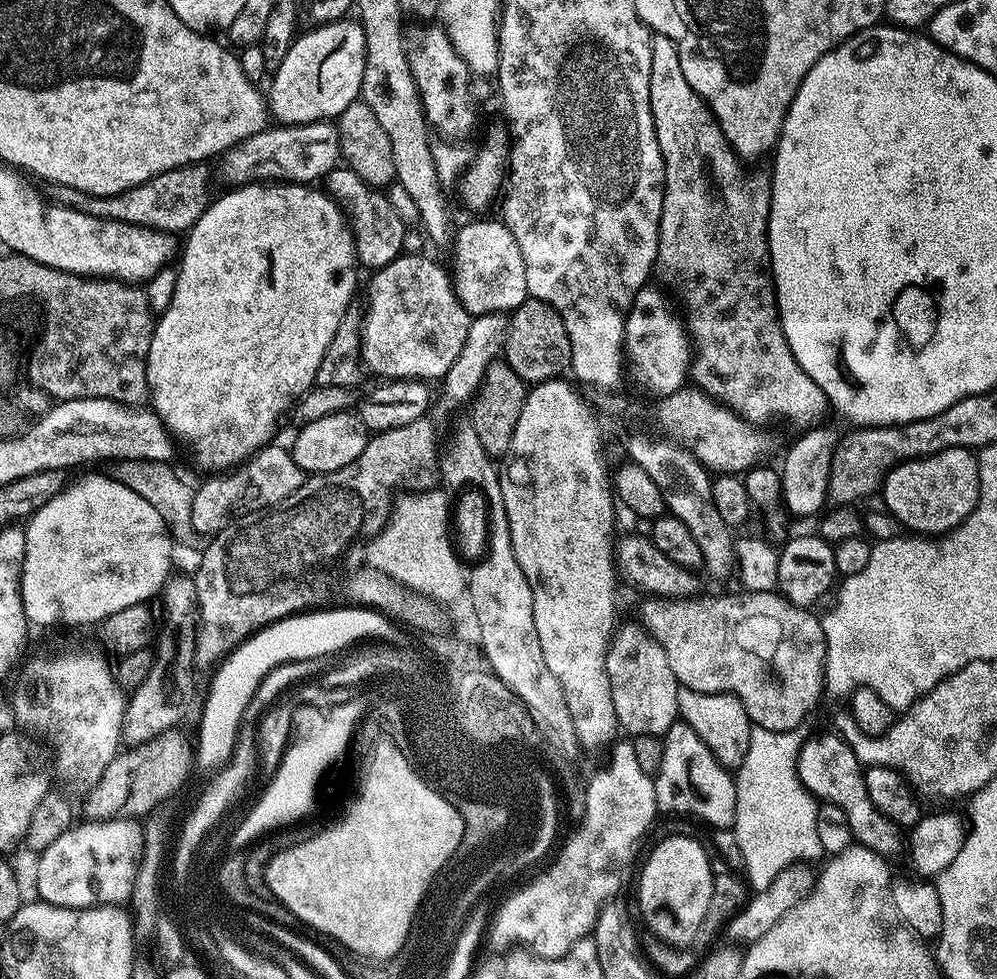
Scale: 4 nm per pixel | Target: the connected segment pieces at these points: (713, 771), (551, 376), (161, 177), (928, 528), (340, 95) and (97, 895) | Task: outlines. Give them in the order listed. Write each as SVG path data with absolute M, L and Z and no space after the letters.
M686 723L670 726L663 737L662 766L656 771L656 807L661 813L685 812L712 824L713 829L733 827L735 822L736 781L733 773L723 768L710 754L706 742Z
M527 299L511 313L508 337L504 343L503 359L525 382L555 380L569 371L572 362L570 338L562 318L541 300Z
M204 162L187 164L181 168L158 174L122 194L113 196L91 196L73 188L60 188L58 200L59 203L90 214L94 218L117 220L123 224L153 228L158 232L184 234L196 225L198 218L202 218L202 214L214 199L214 192L207 188L208 167L209 165Z
M944 448L938 454L923 456L917 460L908 460L897 468L892 468L882 481L884 492L883 507L909 533L925 538L939 538L952 531L976 508L980 497L980 479L976 456L966 448Z
M345 18L335 20L332 24L321 24L301 31L295 42L290 46L290 54L282 58L282 66L271 73L272 85L266 88L266 99L271 115L276 116L281 125L286 124L313 124L319 120L331 121L346 110L355 100L361 99L360 87L362 74L366 66L366 38L362 26L355 19Z
M135 819L84 822L63 832L51 846L39 853L38 894L45 904L58 908L94 908L124 906L129 903L135 886L136 872L144 848L144 831Z

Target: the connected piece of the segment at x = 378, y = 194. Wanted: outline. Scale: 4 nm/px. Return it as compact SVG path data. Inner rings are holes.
M337 166L328 173L326 188L347 219L356 240L356 259L363 267L365 264L368 270L384 268L401 256L405 251L404 220L396 213L395 206L383 196L385 193L381 189L358 178L358 174L347 166Z

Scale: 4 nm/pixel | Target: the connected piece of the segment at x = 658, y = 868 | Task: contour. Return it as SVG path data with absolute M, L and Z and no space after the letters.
M668 836L658 841L640 872L640 912L648 923L647 931L663 940L665 945L687 946L694 934L698 934L698 926L702 926L702 918L706 918L706 910L712 905L713 879L714 867L708 861L708 852L694 837Z

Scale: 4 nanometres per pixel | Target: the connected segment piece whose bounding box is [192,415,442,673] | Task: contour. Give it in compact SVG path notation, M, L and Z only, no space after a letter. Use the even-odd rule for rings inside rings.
M431 415L423 416L406 426L398 426L394 430L369 435L366 450L362 450L362 454L358 454L358 458L354 458L354 462L350 462L350 466L342 466L342 470L334 470L333 472L309 475L304 484L298 486L298 490L294 490L294 494L290 494L290 498L286 498L281 504L253 515L251 518L237 523L207 541L208 549L205 550L204 557L201 558L196 572L194 571L198 619L196 621L196 640L193 642L192 666L197 673L204 672L207 668L209 670L215 669L230 653L235 652L241 643L255 635L256 632L262 631L268 625L286 619L288 616L296 616L309 610L323 609L329 603L327 600L347 582L348 576L354 575L360 567L362 569L365 567L369 544L376 539L376 535L387 526L388 520L392 517L394 501L397 499L396 492L402 492L400 494L431 492L441 483L442 451L440 452L440 432L436 429L436 424L432 419Z

